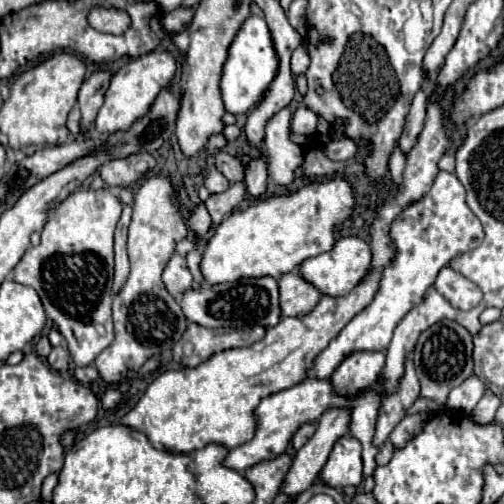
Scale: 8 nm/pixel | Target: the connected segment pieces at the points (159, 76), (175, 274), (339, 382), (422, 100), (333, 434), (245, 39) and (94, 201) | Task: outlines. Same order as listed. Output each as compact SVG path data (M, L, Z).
M151 51L147 55L141 55L141 57L125 63L111 79L111 85L105 93L105 101L95 119L95 129L99 133L113 133L113 131L131 127L131 123L135 119L139 119L141 115L147 113L147 109L155 101L157 93L165 85L169 85L169 81L175 75L175 69L177 69L177 59L171 51Z
M173 253L171 261L167 263L165 271L163 271L163 283L167 287L167 291L177 299L181 301L183 297L183 291L189 291L191 289L191 283L193 283L193 277L187 269L187 263L181 255Z
M355 351L343 359L343 363L333 371L331 381L341 395L355 395L379 377L385 365L383 351Z
M423 89L415 95L413 103L411 103L411 111L407 115L407 123L403 129L403 135L399 139L399 147L403 151L403 155L407 157L409 151L415 147L415 143L419 141L419 135L423 131L423 123L425 123L425 111L427 111L427 97L423 93Z
M329 409L317 423L315 435L295 453L293 467L289 467L281 493L289 499L295 499L299 491L305 491L313 485L319 471L327 463L327 457L339 437L347 433L349 409Z
M249 15L239 29L237 37L233 39L229 47L229 57L223 65L221 73L221 93L223 93L223 103L225 109L233 115L239 113L249 113L259 99L267 93L267 87L273 83L275 75L279 71L279 57L275 55L273 39L271 39L271 29L267 21L259 15Z
M81 187L73 195L69 195L49 217L43 233L41 245L27 249L23 259L17 263L13 271L13 279L17 283L33 287L45 307L45 313L57 329L63 333L71 359L77 367L91 365L97 355L111 345L113 341L113 321L111 321L111 283L113 283L113 235L117 221L121 217L121 201L109 187Z

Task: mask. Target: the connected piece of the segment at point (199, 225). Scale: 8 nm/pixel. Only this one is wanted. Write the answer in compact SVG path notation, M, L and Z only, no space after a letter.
M201 202L194 212L188 212L187 225L197 237L201 237L211 227L211 217L204 202Z

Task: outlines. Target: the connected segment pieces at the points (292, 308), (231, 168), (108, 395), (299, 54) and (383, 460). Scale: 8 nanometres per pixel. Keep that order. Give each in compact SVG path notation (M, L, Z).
M297 271L285 273L279 279L279 293L281 293L281 315L283 317L307 315L321 299L321 291L315 285L307 283Z
M221 151L217 155L215 167L227 177L229 183L239 183L239 181L245 179L245 165L237 157L233 157L233 155L225 153L225 151Z
M107 389L105 395L103 395L103 399L101 399L101 403L103 403L105 409L117 407L121 401L123 401L123 393L119 389Z
M301 43L301 45L293 51L293 57L291 57L293 75L295 75L295 77L305 75L305 73L307 73L307 67L309 67L309 55L307 55L307 49L305 49L305 43Z
M387 440L383 447L379 448L376 461L379 466L384 466L391 460L393 456L394 447L389 440Z

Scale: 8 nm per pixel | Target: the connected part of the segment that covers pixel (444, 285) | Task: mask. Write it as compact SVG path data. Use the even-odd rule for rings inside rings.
M443 267L439 271L439 275L435 279L435 289L443 297L447 297L453 307L463 309L463 311L473 309L483 297L483 293L479 291L479 287L475 283L471 283L469 279L465 279L451 267Z

